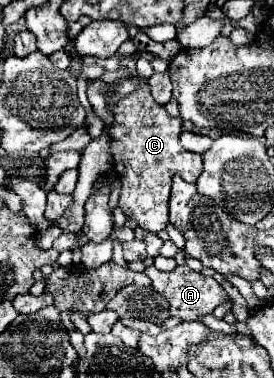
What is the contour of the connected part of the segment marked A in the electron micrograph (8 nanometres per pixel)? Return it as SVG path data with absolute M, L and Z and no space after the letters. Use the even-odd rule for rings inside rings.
M186 265L176 267L170 273L158 271L156 267L148 267L146 275L152 279L152 289L156 289L160 295L168 299L170 315L180 317L182 321L196 321L198 317L212 313L222 301L228 299L226 291L220 287L220 283L214 277L202 277L198 271L192 271Z

